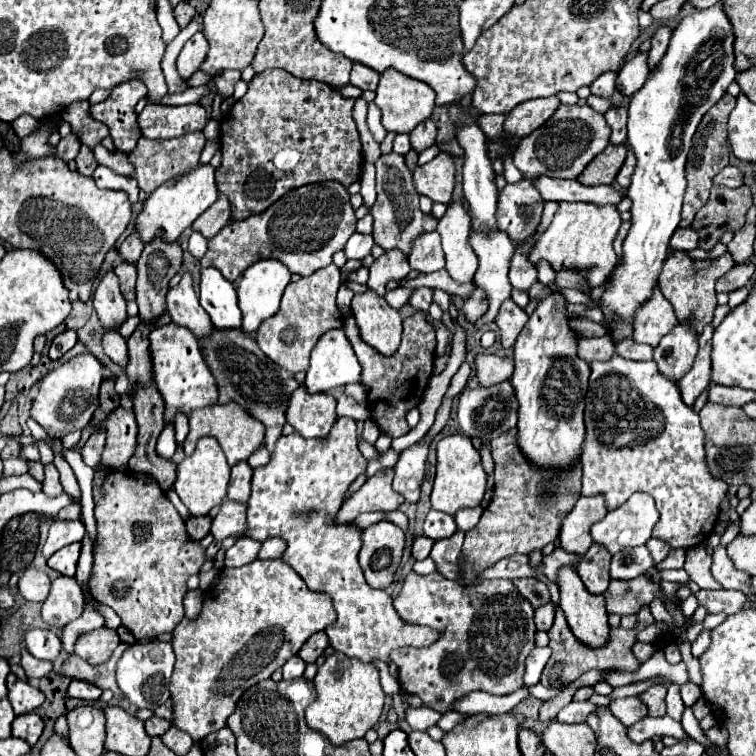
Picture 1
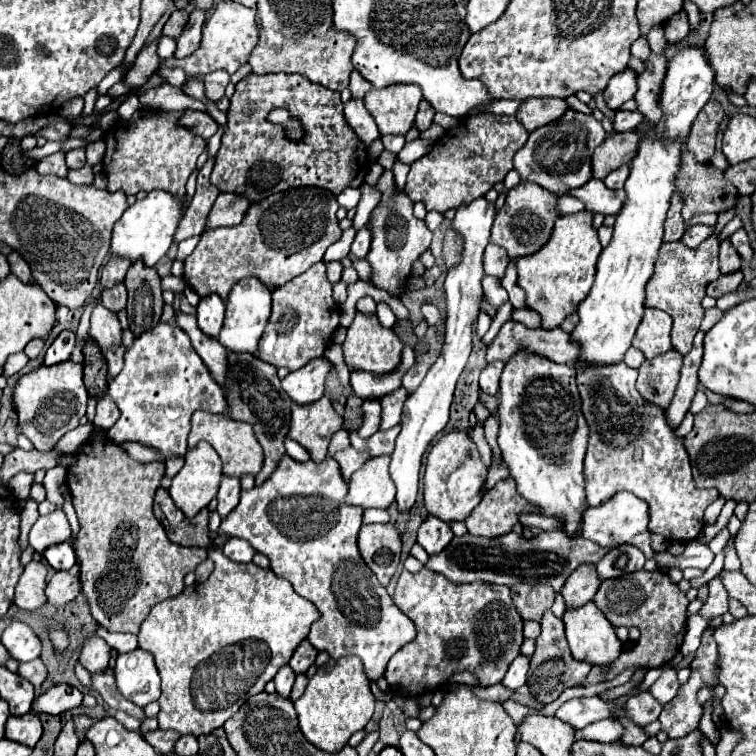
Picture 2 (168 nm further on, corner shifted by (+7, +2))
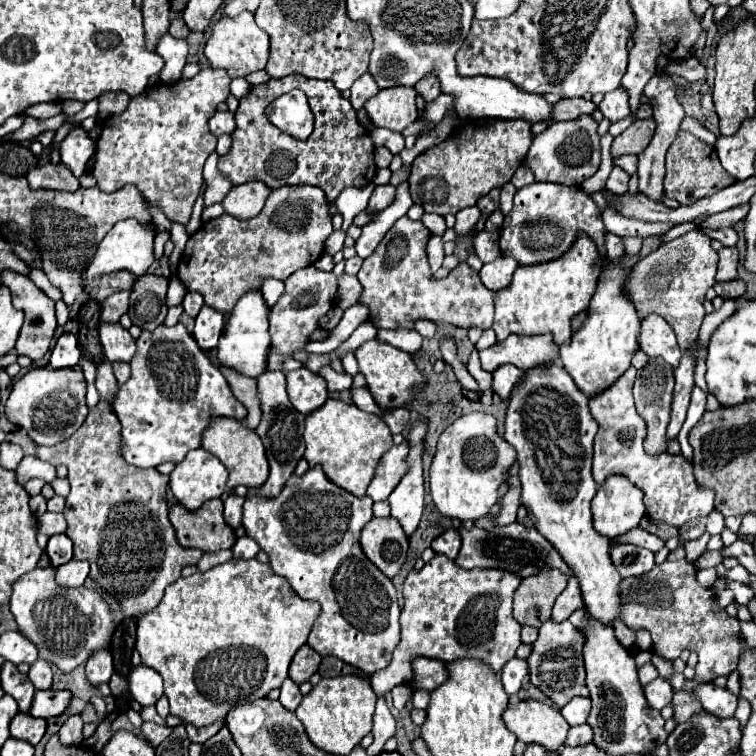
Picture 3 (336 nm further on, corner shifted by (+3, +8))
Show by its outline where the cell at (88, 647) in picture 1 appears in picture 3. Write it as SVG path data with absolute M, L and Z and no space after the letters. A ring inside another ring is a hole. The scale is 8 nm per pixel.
M101 650L101 652L93 654L85 664L85 672L87 672L87 680L93 686L97 686L101 682L109 682L111 674L113 674L113 658L111 658L109 650Z

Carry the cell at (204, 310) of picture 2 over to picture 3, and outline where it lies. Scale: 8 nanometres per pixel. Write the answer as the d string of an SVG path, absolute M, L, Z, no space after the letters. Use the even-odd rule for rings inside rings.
M203 306L195 318L195 330L193 330L199 348L213 350L217 346L223 326L225 326L225 316L219 310L213 310L211 306Z

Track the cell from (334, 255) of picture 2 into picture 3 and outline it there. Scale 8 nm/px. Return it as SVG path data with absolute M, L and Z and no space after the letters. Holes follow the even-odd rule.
M391 184L377 186L373 190L373 196L369 198L367 212L379 212L379 210L387 208L393 202L393 196L395 196L395 186Z

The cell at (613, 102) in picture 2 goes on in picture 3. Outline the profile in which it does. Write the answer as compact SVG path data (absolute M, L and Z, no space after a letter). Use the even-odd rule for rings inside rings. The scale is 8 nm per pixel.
M621 86L617 90L611 90L605 94L603 102L599 104L599 110L603 112L605 118L609 118L611 122L617 122L625 116L631 114L629 110L629 100L627 100L627 94L625 90L621 90Z

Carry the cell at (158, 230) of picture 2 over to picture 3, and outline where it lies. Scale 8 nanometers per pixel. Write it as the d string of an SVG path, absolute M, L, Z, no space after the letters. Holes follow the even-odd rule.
M133 218L121 220L117 222L109 234L101 240L101 246L97 248L97 254L93 256L93 262L89 264L87 272L85 272L85 280L93 278L93 276L103 276L115 270L129 270L135 276L141 276L147 272L147 268L153 264L155 256L153 256L153 240L157 236L157 226L153 222L141 226L139 222L135 222Z

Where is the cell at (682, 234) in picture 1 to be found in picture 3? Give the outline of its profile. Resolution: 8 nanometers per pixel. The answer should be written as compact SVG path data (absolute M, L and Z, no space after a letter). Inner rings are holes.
M749 204L737 206L737 208L733 208L733 210L719 212L719 214L711 214L711 216L701 224L701 228L705 228L705 230L721 230L721 228L735 226L747 212L749 212Z

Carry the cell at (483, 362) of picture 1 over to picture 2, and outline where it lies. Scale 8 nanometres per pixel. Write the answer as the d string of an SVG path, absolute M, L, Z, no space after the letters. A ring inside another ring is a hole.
M493 362L493 364L487 364L485 370L481 372L481 376L479 376L479 386L481 386L481 390L483 390L485 394L495 396L495 394L499 392L499 376L501 376L501 372L503 372L503 366L505 366L505 364L501 364L501 362Z

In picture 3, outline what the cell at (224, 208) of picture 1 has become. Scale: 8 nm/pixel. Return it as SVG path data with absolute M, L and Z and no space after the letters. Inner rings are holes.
M245 182L245 184L233 186L225 194L221 204L225 212L235 216L237 220L249 220L261 212L269 192L271 190L263 182Z

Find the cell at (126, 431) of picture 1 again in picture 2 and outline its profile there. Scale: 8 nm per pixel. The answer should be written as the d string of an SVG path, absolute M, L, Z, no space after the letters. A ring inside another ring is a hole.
M109 394L101 396L97 400L97 414L95 414L93 424L95 426L113 426L117 422L117 416L119 416L117 404L111 400L111 396Z

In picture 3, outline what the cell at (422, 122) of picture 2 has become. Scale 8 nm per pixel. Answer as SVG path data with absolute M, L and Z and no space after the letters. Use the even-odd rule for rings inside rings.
M427 76L427 78L423 78L421 82L417 82L415 90L423 96L425 102L433 102L433 100L441 94L441 90L439 90L439 80L437 80L435 76Z

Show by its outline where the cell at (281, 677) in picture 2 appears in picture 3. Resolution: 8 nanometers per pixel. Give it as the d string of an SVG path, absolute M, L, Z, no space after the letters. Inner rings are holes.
M287 676L285 678L285 682L281 684L281 696L279 696L279 702L285 706L285 708L289 708L289 710L295 710L297 708L297 704L301 702L301 692L299 692L299 686Z

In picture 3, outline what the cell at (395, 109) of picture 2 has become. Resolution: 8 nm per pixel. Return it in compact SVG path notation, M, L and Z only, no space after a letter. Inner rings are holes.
M393 86L387 90L379 90L373 98L369 98L365 102L365 110L375 126L389 128L393 132L403 132L419 118L415 98L415 88Z

